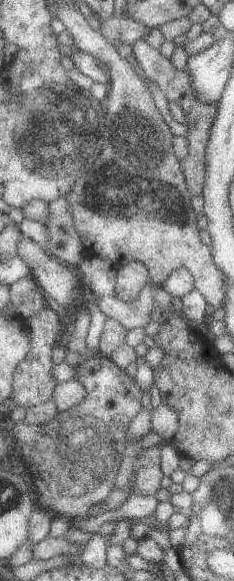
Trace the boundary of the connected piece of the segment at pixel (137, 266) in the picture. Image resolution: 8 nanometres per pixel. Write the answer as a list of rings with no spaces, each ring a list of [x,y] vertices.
[[[138,261],[125,262],[115,268],[113,294],[120,300],[134,300],[149,282],[146,267]]]

